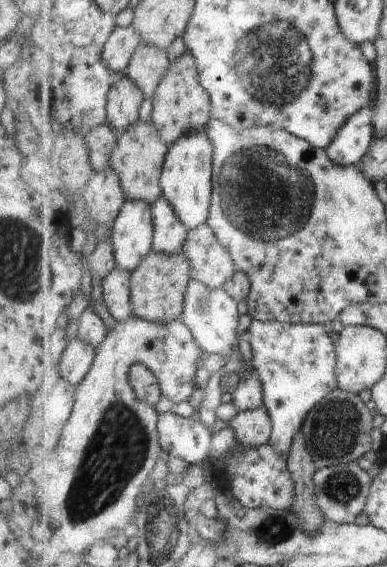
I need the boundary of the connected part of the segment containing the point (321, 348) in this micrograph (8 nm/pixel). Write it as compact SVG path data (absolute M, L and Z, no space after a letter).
M254 319L250 328L251 345L253 346L253 364L259 371L265 389L265 408L273 416L273 438L271 444L281 453L287 456L294 445L297 435L303 430L310 414L332 393L339 389L337 382L338 354L337 346L332 340L332 332L340 330L343 321L337 319L334 324L302 324L292 325L289 323L273 321L261 322Z

